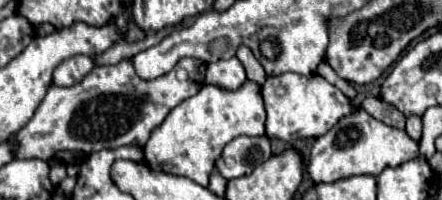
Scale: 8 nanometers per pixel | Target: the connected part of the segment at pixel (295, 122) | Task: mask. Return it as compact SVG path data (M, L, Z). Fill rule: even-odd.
M283 73L277 77L267 77L261 95L267 111L267 135L271 139L281 139L287 143L293 143L297 139L321 137L327 131L331 131L343 117L357 111L353 101L347 95L343 95L341 89L337 89L317 73Z

